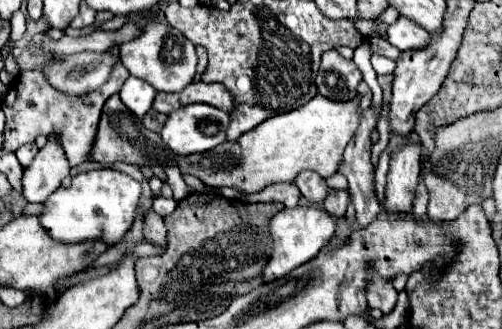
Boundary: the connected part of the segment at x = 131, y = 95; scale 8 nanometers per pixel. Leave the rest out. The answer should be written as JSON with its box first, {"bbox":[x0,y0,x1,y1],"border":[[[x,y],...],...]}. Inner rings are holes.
{"bbox":[119,77,157,117],"border":[[[129,77],[129,79],[123,83],[121,91],[119,91],[121,101],[123,101],[133,113],[137,113],[139,117],[143,117],[143,115],[153,107],[155,95],[157,95],[157,91],[155,91],[149,83],[145,83],[143,79],[137,79],[137,77]]]}

